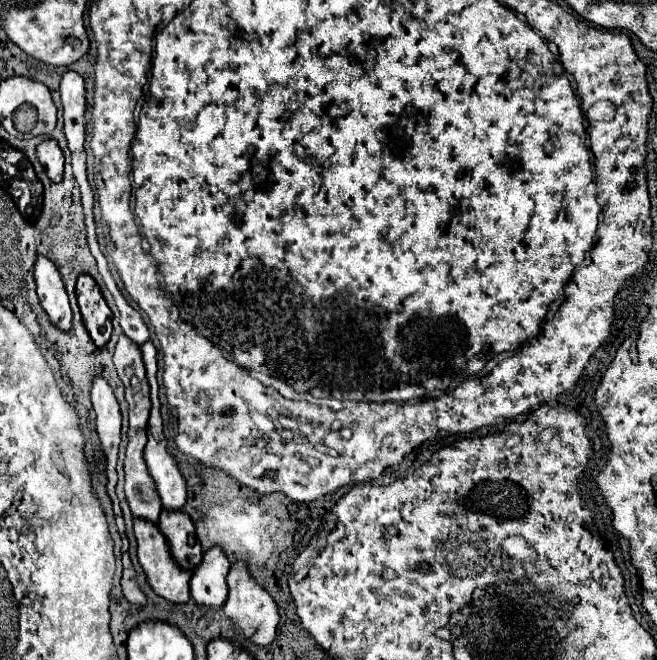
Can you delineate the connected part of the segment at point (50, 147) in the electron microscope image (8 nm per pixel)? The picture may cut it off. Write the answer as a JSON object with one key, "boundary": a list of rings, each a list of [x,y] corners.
{"boundary":[[[43,140],[37,146],[37,158],[43,164],[47,176],[53,182],[59,182],[63,176],[63,152],[61,152],[57,140]]]}

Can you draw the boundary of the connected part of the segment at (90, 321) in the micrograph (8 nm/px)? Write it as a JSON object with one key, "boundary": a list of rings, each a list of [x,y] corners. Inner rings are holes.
{"boundary":[[[87,274],[79,276],[77,280],[77,304],[81,308],[81,316],[87,332],[91,334],[93,342],[99,348],[103,348],[111,338],[113,312],[107,306],[97,282]]]}

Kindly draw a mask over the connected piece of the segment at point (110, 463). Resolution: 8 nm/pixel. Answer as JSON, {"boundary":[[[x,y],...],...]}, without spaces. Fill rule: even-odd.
{"boundary":[[[103,376],[93,378],[91,402],[97,412],[97,432],[99,432],[99,438],[103,444],[103,452],[107,456],[107,478],[109,478],[107,490],[115,490],[117,448],[121,442],[121,412],[119,412],[119,402]]]}

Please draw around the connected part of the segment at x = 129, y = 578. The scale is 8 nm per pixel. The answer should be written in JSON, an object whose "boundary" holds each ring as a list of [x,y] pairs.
{"boundary":[[[125,526],[121,530],[121,536],[123,536],[123,580],[121,580],[121,586],[123,586],[123,594],[125,598],[131,602],[131,604],[137,604],[137,606],[143,606],[147,600],[145,600],[145,594],[141,592],[139,584],[137,584],[137,578],[135,578],[135,570],[133,570],[133,564],[129,560],[129,540],[125,536]]]}

